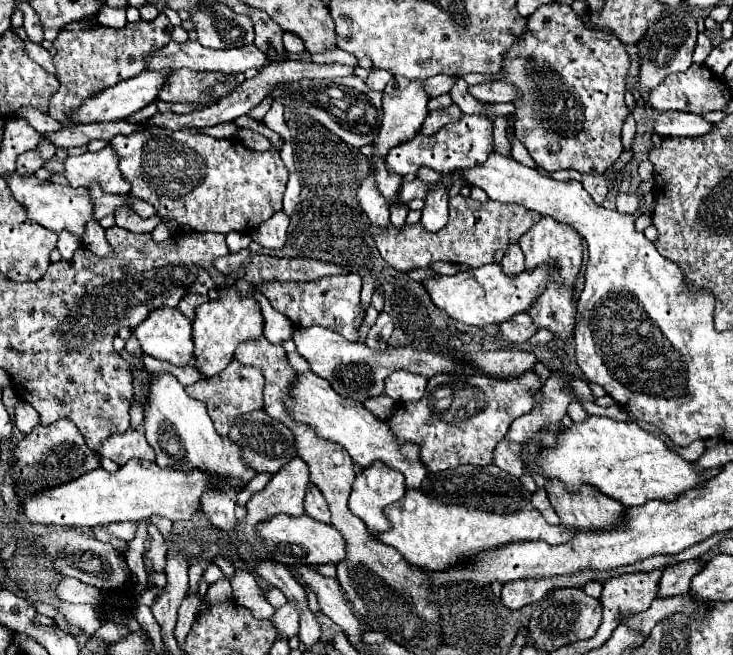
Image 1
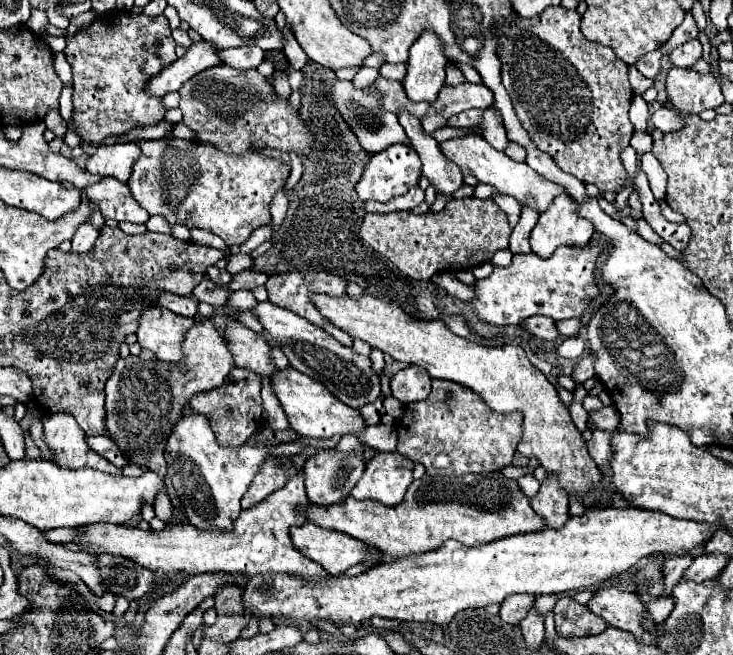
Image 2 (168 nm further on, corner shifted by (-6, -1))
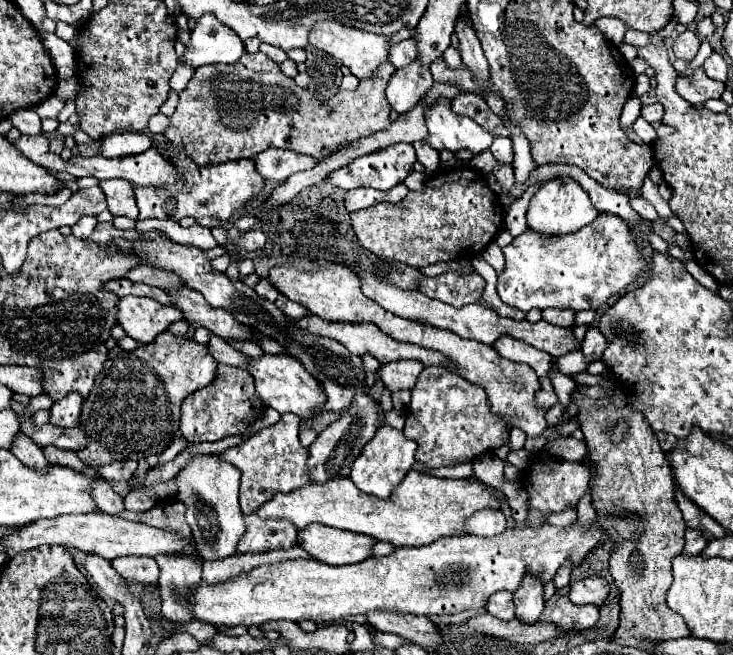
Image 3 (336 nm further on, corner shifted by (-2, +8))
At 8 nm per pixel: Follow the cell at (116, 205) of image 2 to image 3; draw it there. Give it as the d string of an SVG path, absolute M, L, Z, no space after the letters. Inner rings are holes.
M123 178L113 180L101 180L99 188L105 192L107 198L107 210L113 216L129 216L131 220L137 218L137 206L135 206L135 194L133 184Z

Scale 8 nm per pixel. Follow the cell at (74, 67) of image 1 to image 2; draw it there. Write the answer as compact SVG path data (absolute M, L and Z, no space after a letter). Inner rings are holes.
M111 11L107 15L99 15L87 29L77 31L75 35L67 37L65 57L73 67L73 123L79 131L79 137L87 143L101 143L113 135L123 135L133 127L149 127L159 123L165 115L165 105L161 99L149 95L145 91L149 79L177 61L175 55L175 41L171 37L171 27L165 15L147 17L145 13L119 13Z

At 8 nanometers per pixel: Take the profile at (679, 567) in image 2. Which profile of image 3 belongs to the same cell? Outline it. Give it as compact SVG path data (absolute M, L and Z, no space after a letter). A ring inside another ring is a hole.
M685 530L685 546L683 546L683 556L697 556L701 554L701 550L707 546L707 540L701 538L701 534L697 534L697 530Z

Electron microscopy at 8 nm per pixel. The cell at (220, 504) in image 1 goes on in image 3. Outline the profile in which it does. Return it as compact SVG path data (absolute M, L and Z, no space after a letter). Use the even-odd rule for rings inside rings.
M195 454L177 474L177 498L187 508L185 518L193 530L193 538L199 542L203 560L219 560L231 556L245 532L243 514L237 502L239 480L241 470L221 460L219 454Z

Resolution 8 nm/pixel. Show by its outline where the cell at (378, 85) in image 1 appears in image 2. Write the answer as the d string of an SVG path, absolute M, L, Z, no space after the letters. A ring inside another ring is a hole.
M385 63L381 69L379 69L379 73L383 75L383 77L387 77L387 79L397 79L397 81L401 81L401 79L405 79L405 63Z

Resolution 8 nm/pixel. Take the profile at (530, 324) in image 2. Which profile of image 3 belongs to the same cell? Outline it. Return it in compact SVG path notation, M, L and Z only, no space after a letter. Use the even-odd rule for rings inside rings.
M549 308L541 312L541 318L545 322L551 322L555 326L561 328L571 328L573 326L573 310L557 310L557 308Z

